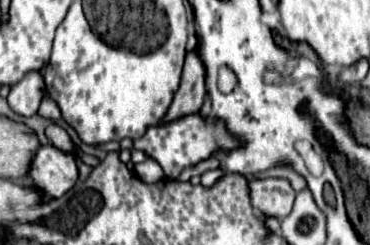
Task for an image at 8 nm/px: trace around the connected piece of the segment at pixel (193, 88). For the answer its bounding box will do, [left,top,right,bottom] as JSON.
[161,51,207,123]

